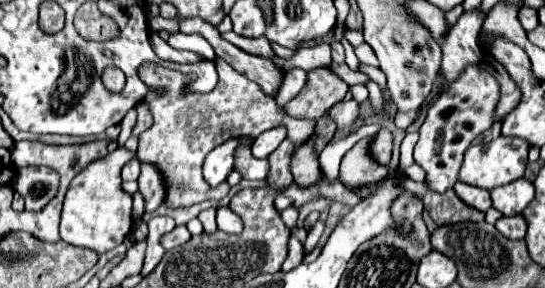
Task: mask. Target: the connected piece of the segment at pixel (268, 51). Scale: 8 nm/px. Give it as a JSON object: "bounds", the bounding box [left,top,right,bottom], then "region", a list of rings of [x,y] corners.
{"bounds":[222,32,276,58],"region":[[[226,32],[226,34],[222,34],[222,38],[228,40],[230,44],[234,44],[234,46],[242,48],[244,52],[264,56],[264,58],[274,58],[276,56],[270,42],[264,36],[260,36],[260,38],[242,38],[242,36],[234,34],[234,32]]]}

